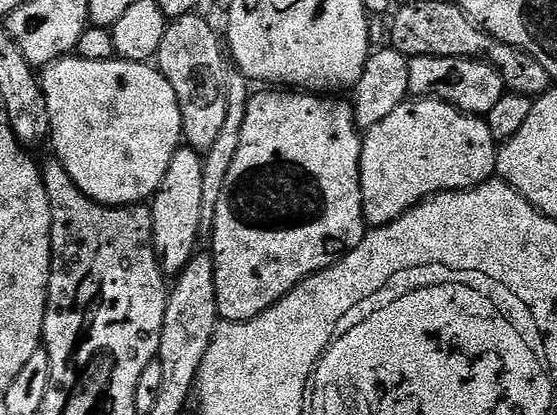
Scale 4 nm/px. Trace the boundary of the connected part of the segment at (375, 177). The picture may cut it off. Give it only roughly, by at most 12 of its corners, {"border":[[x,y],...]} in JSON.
{"border":[[408,99],[363,134],[369,226],[493,180],[487,120]]}

